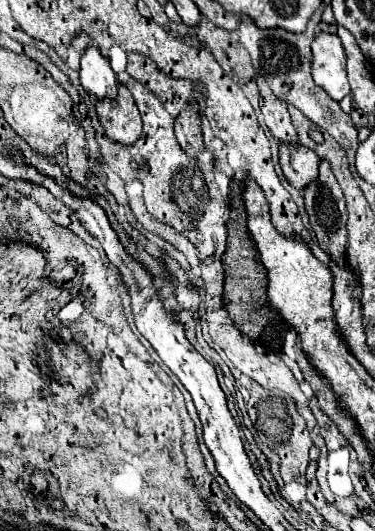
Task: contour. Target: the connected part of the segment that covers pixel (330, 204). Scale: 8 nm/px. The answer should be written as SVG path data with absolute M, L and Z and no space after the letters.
M320 160L318 178L304 188L304 204L306 204L306 212L310 216L310 226L316 232L316 238L318 238L318 244L322 246L322 250L334 262L338 262L338 266L346 266L346 258L344 258L344 254L346 254L346 218L348 218L346 204L344 204L342 190L332 174L328 160Z

